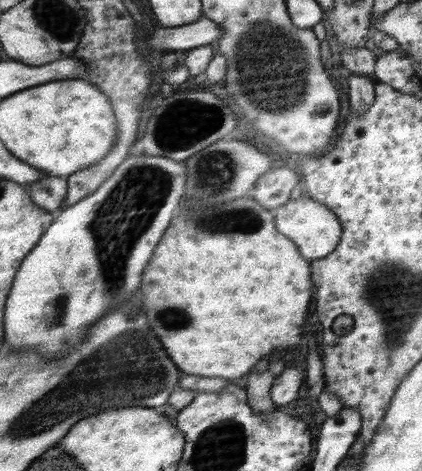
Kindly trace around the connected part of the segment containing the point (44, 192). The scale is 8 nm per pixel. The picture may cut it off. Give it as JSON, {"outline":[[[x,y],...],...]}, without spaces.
{"outline":[[[62,177],[42,179],[40,183],[30,183],[27,187],[38,205],[55,214],[61,209],[65,199],[67,199],[67,181],[62,179]]]}

